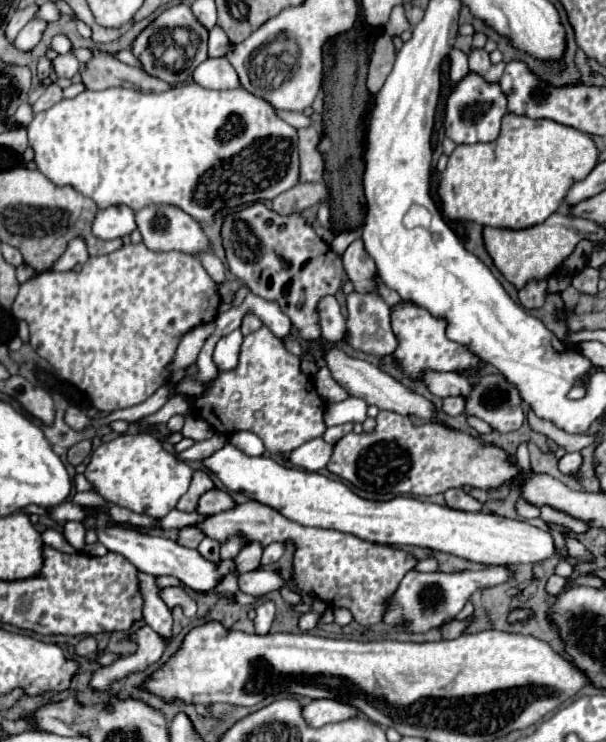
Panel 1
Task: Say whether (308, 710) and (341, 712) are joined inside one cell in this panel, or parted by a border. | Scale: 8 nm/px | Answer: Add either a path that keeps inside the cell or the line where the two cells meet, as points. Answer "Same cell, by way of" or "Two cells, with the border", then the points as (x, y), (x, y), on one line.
Same cell, by way of (325, 706)

